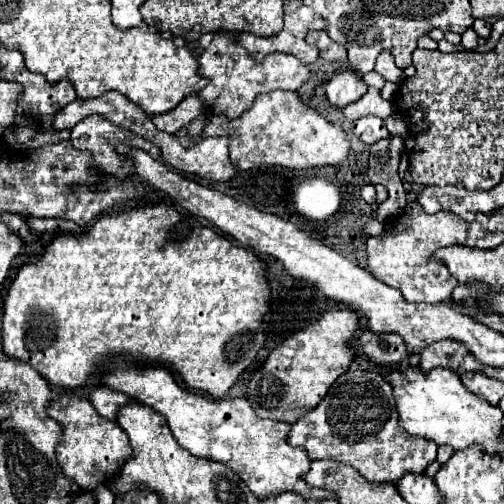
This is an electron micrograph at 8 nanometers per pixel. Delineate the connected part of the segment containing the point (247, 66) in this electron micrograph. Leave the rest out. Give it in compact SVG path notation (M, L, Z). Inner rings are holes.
M216 33L210 47L200 57L200 77L210 79L210 83L198 93L204 105L220 115L226 113L228 119L236 119L248 107L252 107L256 95L270 93L276 89L298 91L310 77L310 67L304 65L300 59L288 53L270 53L264 61L254 61L250 53L232 37L230 33Z

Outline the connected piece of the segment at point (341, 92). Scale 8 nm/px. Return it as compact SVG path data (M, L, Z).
M338 69L326 85L326 95L332 105L346 107L348 103L360 99L366 89L368 85L352 69Z

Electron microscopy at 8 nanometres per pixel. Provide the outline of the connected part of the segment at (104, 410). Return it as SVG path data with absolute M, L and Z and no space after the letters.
M96 387L90 393L90 403L94 405L94 409L98 411L100 417L112 421L112 419L116 419L118 409L122 409L126 403L130 403L130 399L128 399L128 395L116 393L108 387Z

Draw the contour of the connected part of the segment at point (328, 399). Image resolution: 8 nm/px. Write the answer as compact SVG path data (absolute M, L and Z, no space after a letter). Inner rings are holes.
M350 369L348 373L340 375L336 383L330 387L328 395L316 405L308 415L302 415L288 435L290 445L300 445L308 451L310 459L336 459L340 463L352 465L366 477L370 483L396 483L404 473L424 473L424 469L436 459L436 443L430 443L424 437L408 435L398 425L398 411L392 395L392 387L384 381L384 377L376 371L358 371Z

